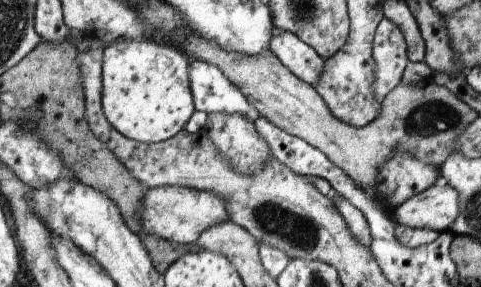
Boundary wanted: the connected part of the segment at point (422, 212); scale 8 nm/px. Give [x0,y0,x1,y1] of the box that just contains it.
[395,181,459,231]

